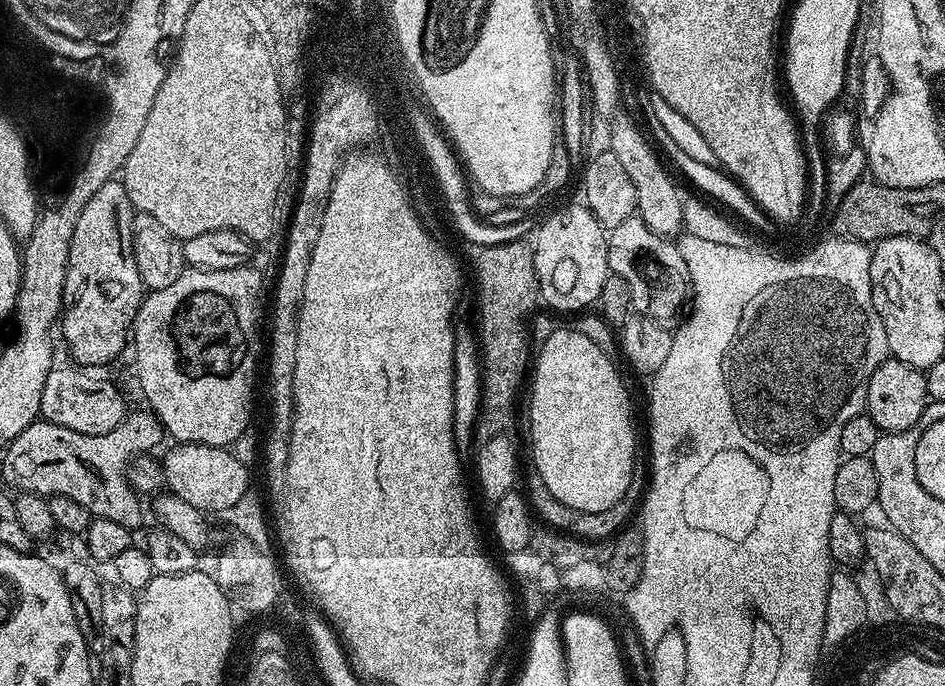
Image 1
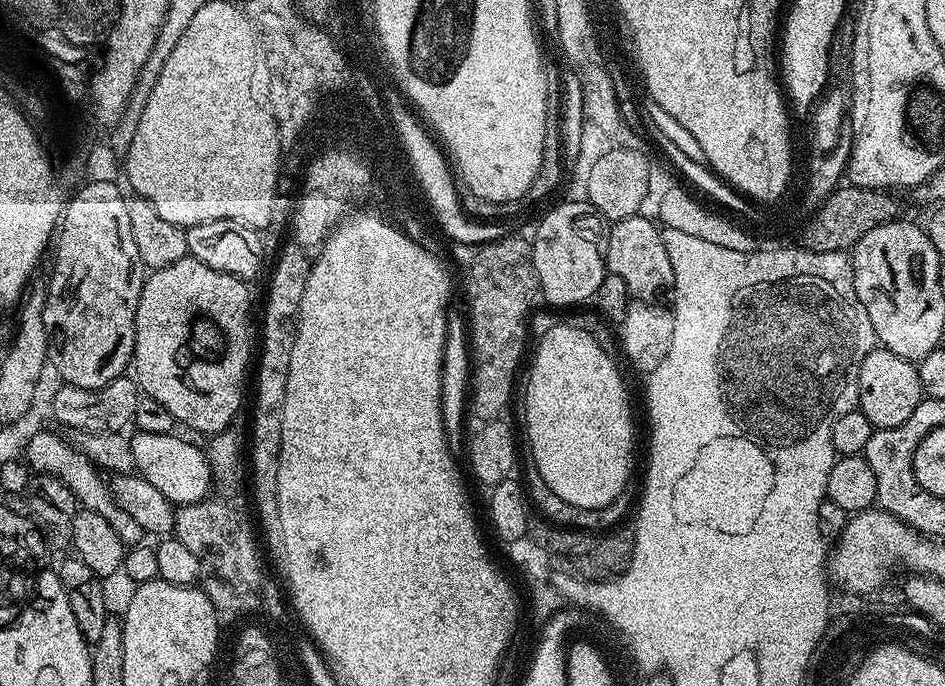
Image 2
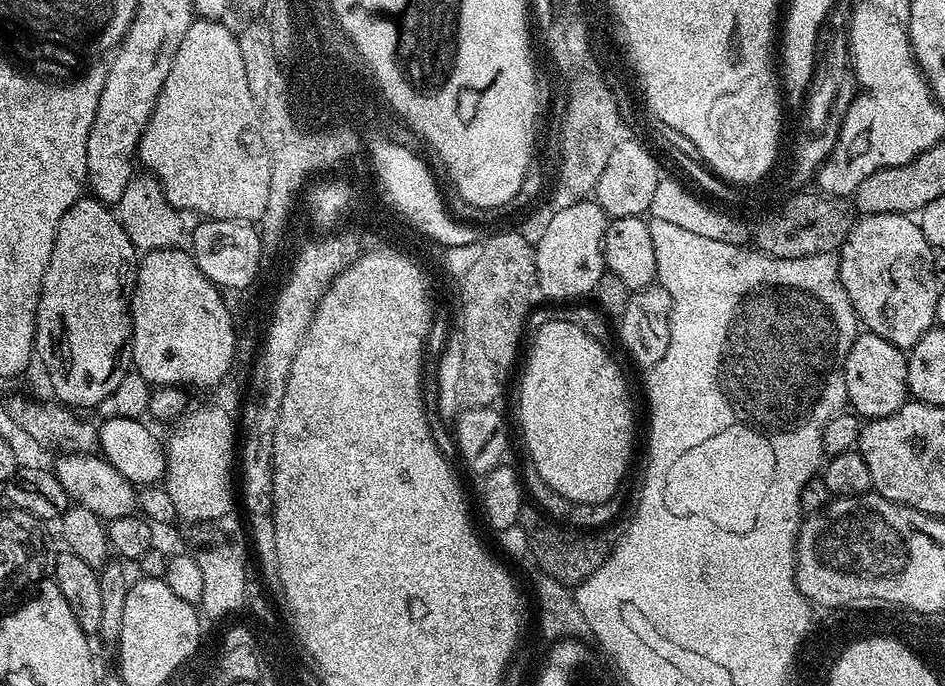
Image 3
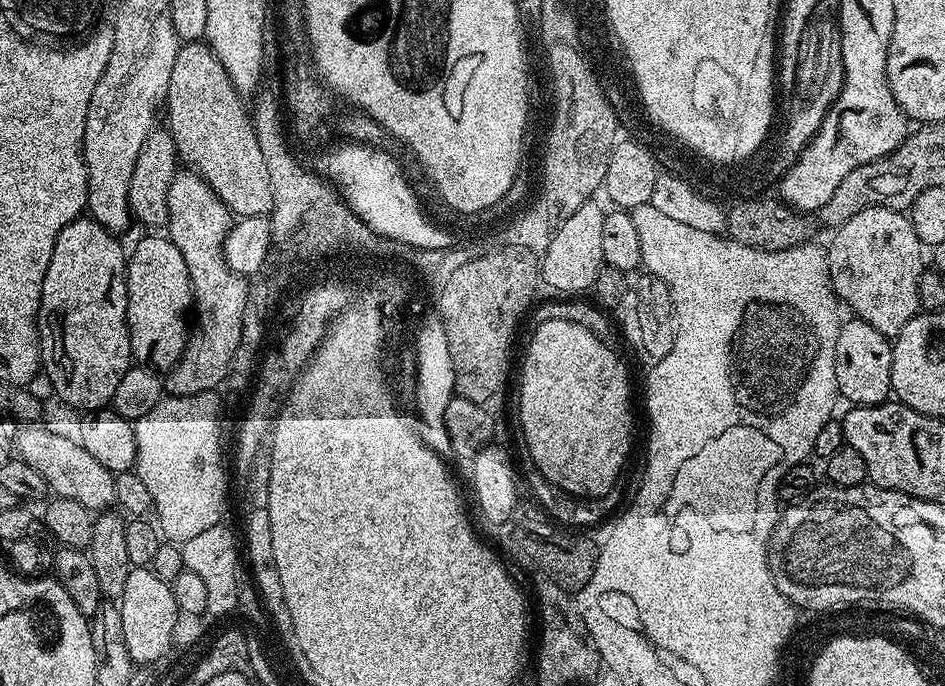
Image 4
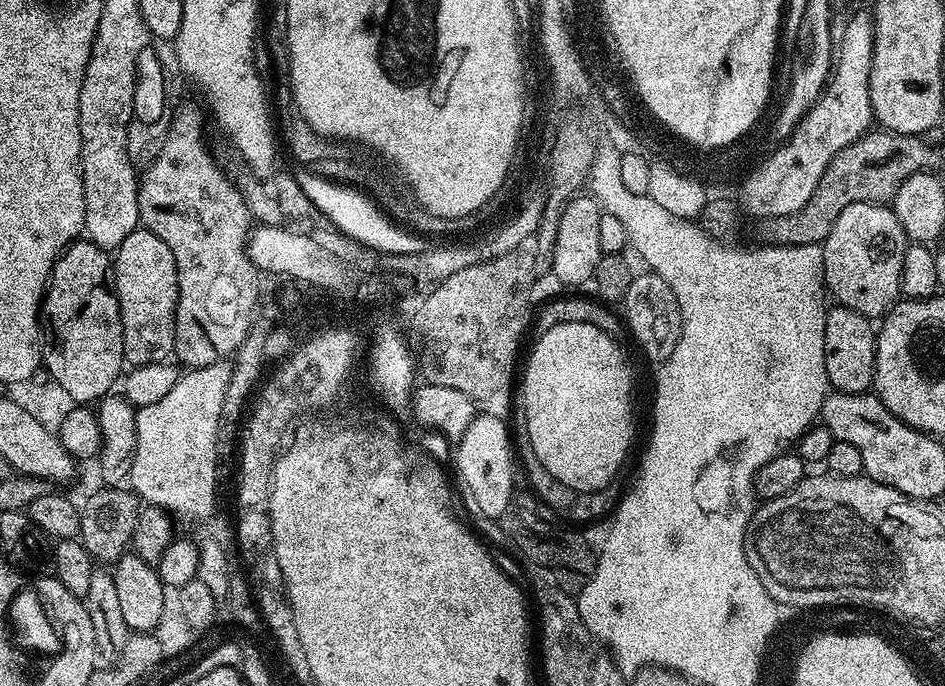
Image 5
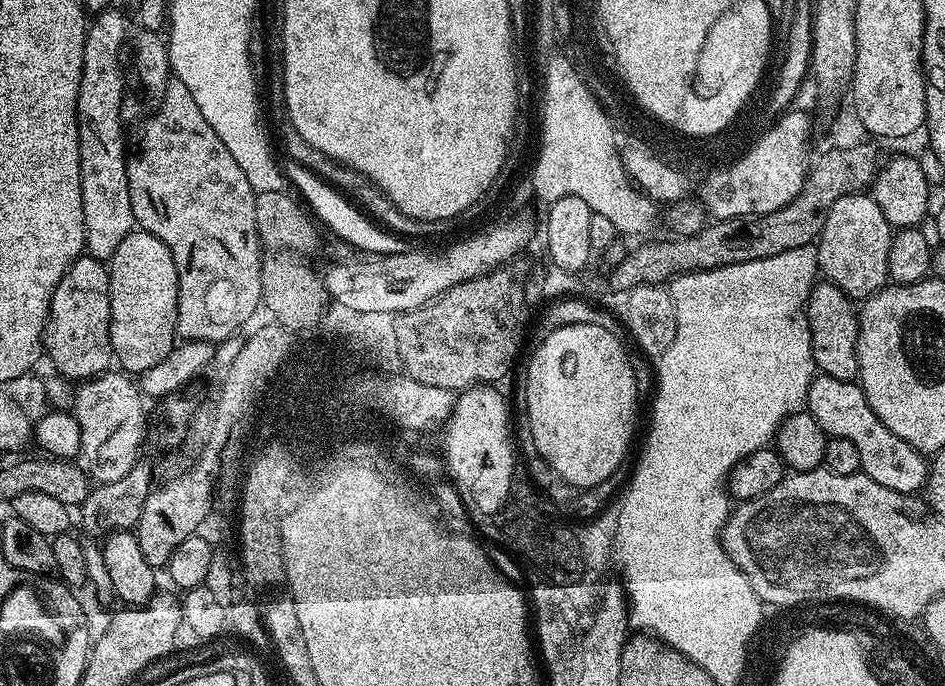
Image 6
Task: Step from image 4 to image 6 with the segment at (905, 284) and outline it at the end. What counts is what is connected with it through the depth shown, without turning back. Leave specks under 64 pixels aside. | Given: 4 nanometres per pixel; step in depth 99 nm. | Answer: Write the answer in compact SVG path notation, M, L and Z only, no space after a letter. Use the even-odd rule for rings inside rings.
M851 192L849 196L838 198L834 206L830 206L830 214L826 214L826 222L820 231L820 239L815 245L816 263L823 279L829 284L838 286L853 301L860 302L873 296L879 288L889 283L888 263L890 262L890 246L894 229L890 222L886 222L886 214L878 210L878 202L870 194Z

